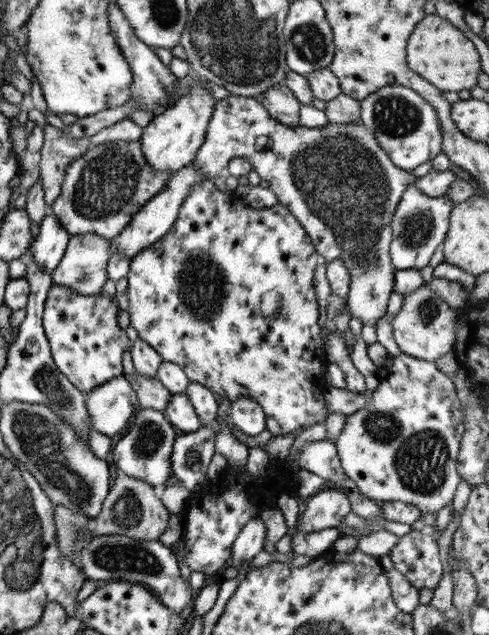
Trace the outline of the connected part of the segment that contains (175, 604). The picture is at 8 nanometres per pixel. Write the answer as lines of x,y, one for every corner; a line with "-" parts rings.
126,535
95,536
82,550
81,561
90,580
103,583
120,580
142,584
158,595
173,612
188,613
191,609
196,593
185,581
187,576
179,570
174,552
162,542
144,541

